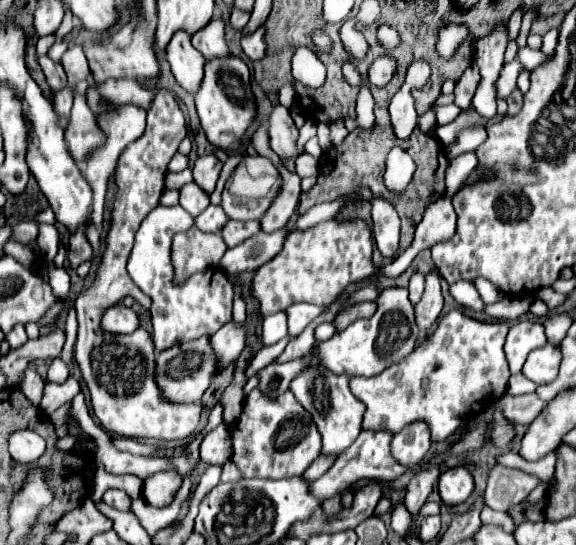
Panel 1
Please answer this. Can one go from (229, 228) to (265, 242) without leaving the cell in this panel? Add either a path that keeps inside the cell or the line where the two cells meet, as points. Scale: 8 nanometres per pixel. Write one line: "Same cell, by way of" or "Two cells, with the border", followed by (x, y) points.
Two cells, with the border (227, 248), (237, 247), (238, 245), (240, 245), (240, 243), (246, 241), (246, 239), (249, 239), (250, 237), (257, 235), (261, 230)

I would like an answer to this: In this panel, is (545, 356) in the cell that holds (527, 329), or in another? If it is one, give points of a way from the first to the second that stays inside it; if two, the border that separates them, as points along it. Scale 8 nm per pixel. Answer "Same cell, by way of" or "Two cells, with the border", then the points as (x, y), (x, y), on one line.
Two cells, with the border (521, 372), (528, 355), (533, 350), (544, 347), (547, 342)

